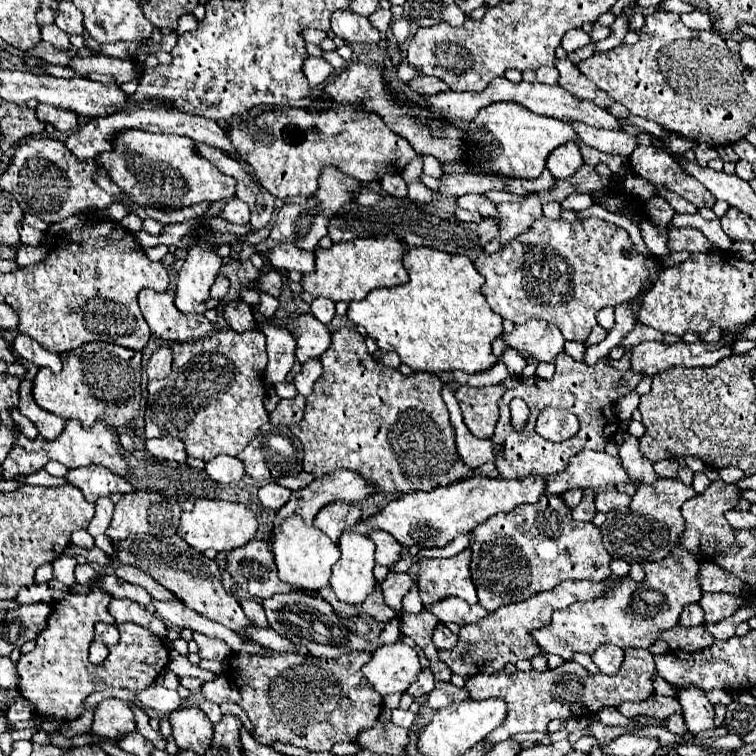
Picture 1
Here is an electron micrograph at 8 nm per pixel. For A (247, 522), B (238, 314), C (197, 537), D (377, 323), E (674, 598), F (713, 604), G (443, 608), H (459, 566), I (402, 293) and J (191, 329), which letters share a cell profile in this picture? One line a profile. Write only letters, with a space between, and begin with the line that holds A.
A C
B
D I
E
F
G
H
J

